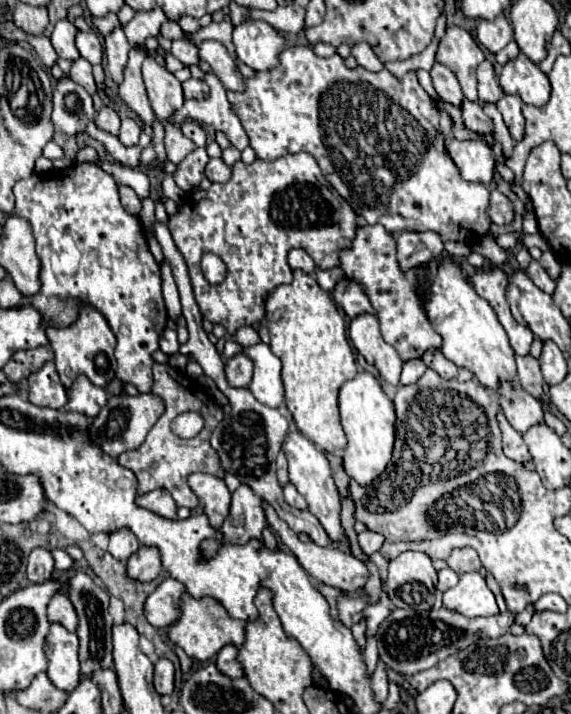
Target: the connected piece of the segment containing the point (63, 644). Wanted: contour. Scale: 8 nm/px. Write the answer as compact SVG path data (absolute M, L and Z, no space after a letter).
M52 623L46 655L50 655L48 675L50 681L64 691L74 691L80 683L80 663L78 663L78 637L66 631L60 623Z

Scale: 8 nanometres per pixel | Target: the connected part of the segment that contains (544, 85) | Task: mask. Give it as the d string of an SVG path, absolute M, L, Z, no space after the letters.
M524 53L508 61L500 73L500 87L504 93L516 93L524 103L542 107L548 103L552 85L546 73L540 71Z

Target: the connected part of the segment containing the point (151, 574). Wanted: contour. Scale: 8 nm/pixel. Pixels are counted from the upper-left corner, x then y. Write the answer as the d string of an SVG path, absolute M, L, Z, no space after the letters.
M140 547L126 565L126 575L134 581L152 581L160 575L162 565L160 565L160 555L154 551L154 547Z

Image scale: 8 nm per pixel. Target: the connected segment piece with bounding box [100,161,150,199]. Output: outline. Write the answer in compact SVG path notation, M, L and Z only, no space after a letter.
M102 161L100 167L106 169L118 183L124 183L124 185L134 187L134 191L140 195L140 199L148 197L150 183L148 183L148 177L146 177L144 171L132 169L132 167L122 167L122 165L118 165L116 161Z

